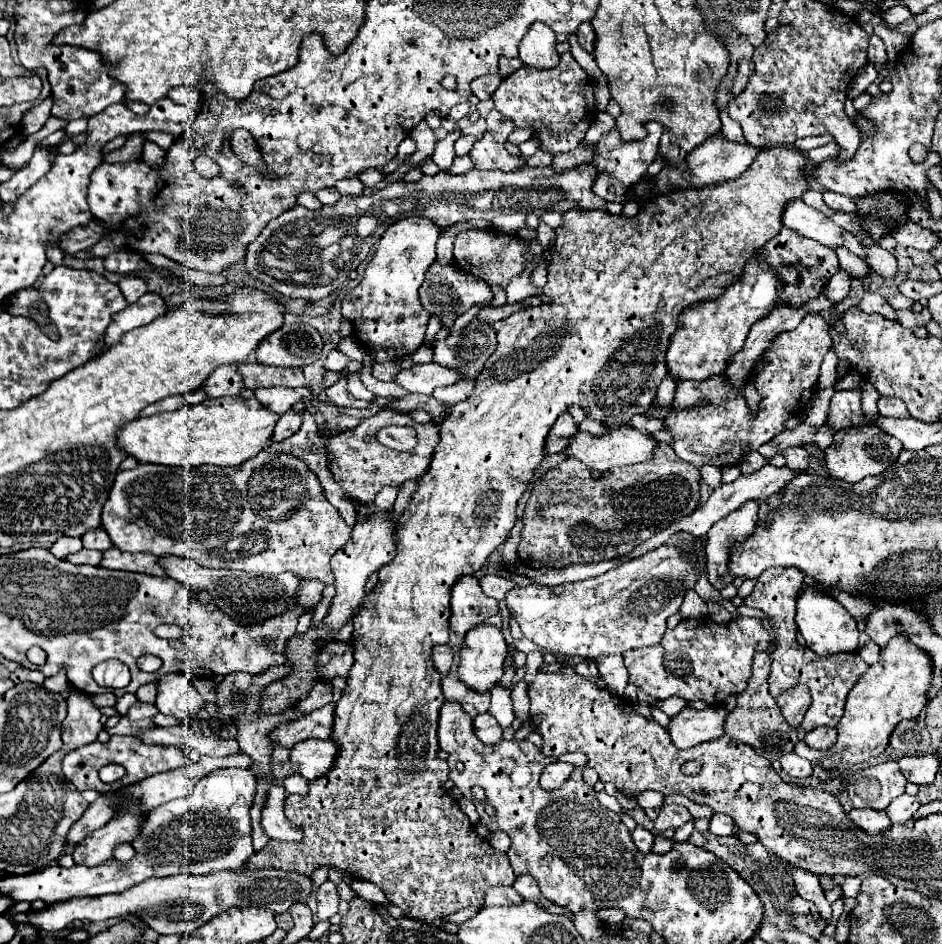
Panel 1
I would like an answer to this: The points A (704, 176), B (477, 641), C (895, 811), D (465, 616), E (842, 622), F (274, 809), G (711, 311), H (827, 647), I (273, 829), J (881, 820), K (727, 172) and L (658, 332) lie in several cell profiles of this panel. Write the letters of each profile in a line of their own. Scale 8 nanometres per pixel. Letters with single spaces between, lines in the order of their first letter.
A K
B
C
D
E H
F I
G
J
L

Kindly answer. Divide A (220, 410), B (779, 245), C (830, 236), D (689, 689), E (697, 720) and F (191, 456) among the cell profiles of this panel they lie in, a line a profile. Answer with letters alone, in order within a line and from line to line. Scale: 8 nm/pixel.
A F
B
C
D
E

